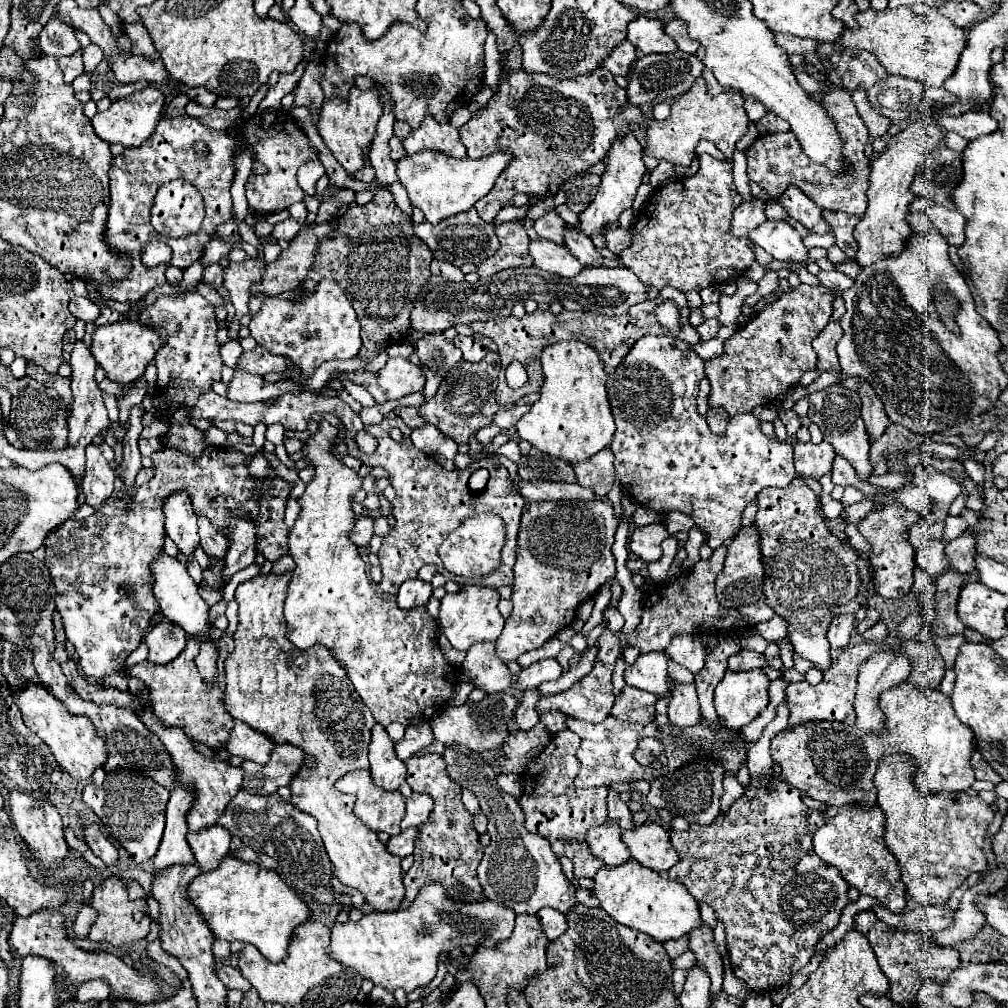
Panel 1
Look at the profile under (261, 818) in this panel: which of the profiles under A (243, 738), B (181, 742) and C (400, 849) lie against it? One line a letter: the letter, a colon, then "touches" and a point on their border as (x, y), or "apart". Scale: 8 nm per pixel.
A: apart
B: touches (227, 804)
C: apart

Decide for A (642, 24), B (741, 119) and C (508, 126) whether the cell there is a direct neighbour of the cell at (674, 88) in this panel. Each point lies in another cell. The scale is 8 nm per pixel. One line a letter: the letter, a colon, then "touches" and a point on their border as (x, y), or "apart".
A: touches (657, 53)
B: touches (688, 89)
C: touches (629, 99)

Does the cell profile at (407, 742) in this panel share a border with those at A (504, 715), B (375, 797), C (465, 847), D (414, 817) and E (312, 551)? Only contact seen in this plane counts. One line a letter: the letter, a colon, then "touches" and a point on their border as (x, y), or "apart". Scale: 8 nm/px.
A: touches (431, 730)
B: apart
C: touches (412, 755)
D: apart
E: touches (416, 723)

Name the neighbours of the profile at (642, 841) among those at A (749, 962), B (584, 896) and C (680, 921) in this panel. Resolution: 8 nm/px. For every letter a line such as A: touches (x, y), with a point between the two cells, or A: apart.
A: touches (675, 851)
B: apart
C: touches (647, 867)

